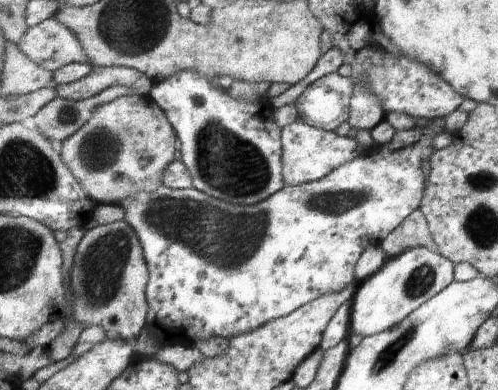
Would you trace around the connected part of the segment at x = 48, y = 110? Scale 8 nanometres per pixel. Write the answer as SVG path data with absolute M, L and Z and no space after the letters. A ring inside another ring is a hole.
M115 85L90 99L74 101L56 97L34 115L34 123L46 139L63 142L80 130L93 117L94 111L100 105L106 105L120 96L128 95L138 96L138 93L128 87Z

